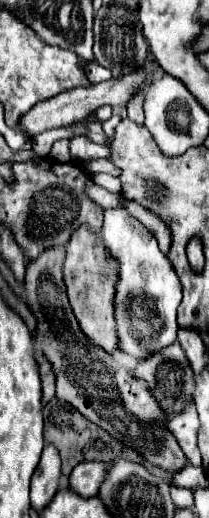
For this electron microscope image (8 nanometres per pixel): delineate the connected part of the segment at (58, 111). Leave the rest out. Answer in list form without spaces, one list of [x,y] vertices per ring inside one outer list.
[[[150,52],[150,60],[146,60],[146,68],[142,68],[142,72],[134,72],[134,76],[122,76],[122,78],[112,78],[108,82],[100,82],[100,84],[92,84],[88,88],[72,88],[66,92],[60,92],[58,96],[38,102],[24,118],[22,118],[22,128],[28,136],[36,136],[44,130],[50,128],[62,128],[62,126],[70,126],[78,120],[84,120],[90,112],[98,110],[104,104],[110,106],[126,106],[130,102],[130,96],[134,96],[134,92],[138,92],[138,88],[142,88],[142,84],[150,84],[154,72],[160,66],[156,64],[152,52]]]

